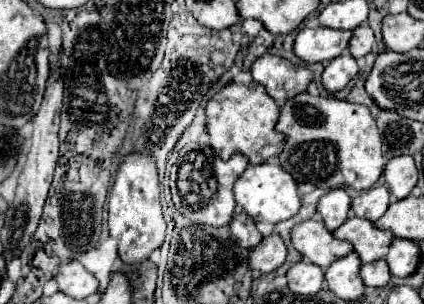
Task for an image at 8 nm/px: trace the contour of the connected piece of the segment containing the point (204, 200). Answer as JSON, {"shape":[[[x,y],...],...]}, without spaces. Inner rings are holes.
{"shape":[[[186,144],[178,152],[178,158],[170,172],[170,190],[176,210],[198,224],[228,226],[236,208],[232,186],[246,170],[246,166],[246,156],[234,154],[230,160],[222,160],[208,144]]]}

